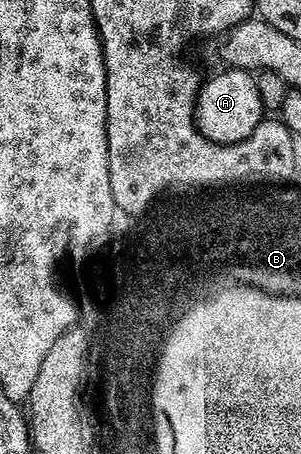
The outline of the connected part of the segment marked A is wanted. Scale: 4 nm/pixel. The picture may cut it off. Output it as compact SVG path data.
M225 67L223 71L209 80L207 77L200 85L200 95L196 97L196 127L215 144L233 144L245 140L265 119L265 97L251 71L230 67Z

